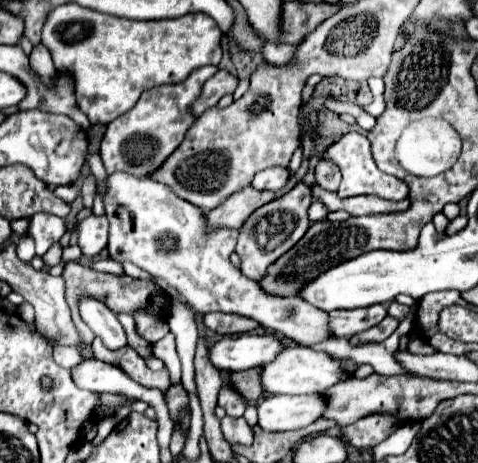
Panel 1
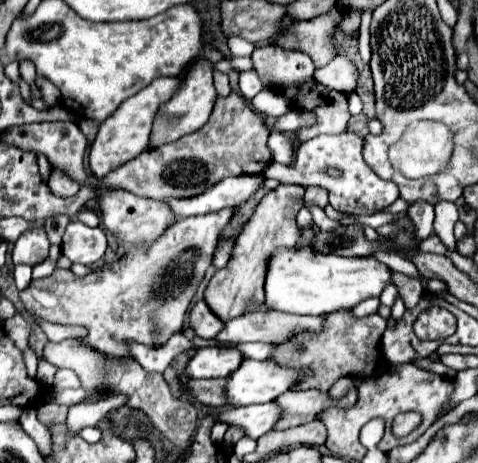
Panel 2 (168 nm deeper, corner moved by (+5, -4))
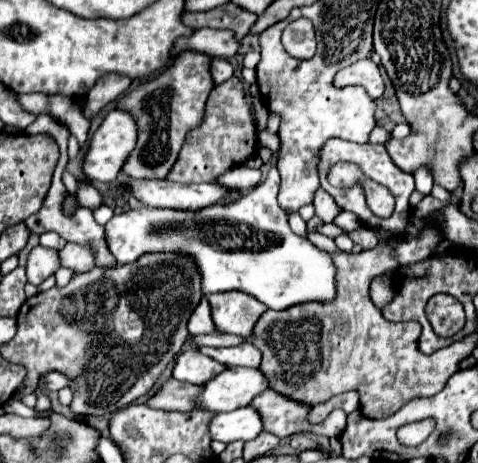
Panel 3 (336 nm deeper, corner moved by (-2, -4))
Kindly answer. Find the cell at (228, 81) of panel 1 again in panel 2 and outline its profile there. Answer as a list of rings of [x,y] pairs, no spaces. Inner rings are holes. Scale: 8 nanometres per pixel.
[[[198,60],[184,76],[182,88],[166,104],[160,106],[160,110],[156,114],[154,130],[152,130],[152,148],[174,142],[174,140],[202,128],[212,114],[214,102],[216,102],[216,90],[214,90],[214,82],[212,82],[212,64],[206,60]]]

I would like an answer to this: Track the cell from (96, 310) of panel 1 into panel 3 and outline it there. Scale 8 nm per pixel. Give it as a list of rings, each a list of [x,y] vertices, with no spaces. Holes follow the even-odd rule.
[[[249,342],[231,346],[231,348],[201,348],[201,354],[217,360],[219,364],[223,364],[227,368],[231,368],[231,366],[259,368],[259,364],[261,364],[261,352]]]

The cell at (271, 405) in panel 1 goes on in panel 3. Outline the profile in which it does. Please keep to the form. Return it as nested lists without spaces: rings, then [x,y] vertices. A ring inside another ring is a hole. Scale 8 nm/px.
[[[245,406],[243,410],[233,410],[227,414],[215,414],[209,422],[209,436],[225,444],[235,440],[253,440],[263,430],[257,410]]]

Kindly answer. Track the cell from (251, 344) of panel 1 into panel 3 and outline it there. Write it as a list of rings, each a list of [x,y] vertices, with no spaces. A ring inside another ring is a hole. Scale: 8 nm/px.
[[[187,350],[177,356],[173,366],[173,378],[201,386],[221,370],[223,370],[223,364],[199,354],[199,350]]]

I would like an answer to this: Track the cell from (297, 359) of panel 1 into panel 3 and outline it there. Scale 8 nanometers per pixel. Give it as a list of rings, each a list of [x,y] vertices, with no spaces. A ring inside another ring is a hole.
[[[227,368],[203,384],[203,392],[195,398],[195,408],[209,412],[231,412],[269,388],[267,378],[257,368]]]

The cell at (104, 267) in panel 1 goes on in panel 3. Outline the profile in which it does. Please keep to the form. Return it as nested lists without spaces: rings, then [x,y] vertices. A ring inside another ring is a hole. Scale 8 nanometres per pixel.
[[[35,246],[29,252],[29,260],[27,260],[27,280],[33,286],[39,286],[47,276],[55,274],[57,268],[59,268],[57,250]]]

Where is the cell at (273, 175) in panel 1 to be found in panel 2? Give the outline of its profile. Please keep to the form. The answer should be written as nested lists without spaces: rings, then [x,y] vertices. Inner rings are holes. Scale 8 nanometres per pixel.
[[[264,176],[226,178],[200,196],[182,198],[182,200],[168,198],[168,204],[174,210],[174,214],[178,214],[180,218],[194,216],[194,214],[210,214],[250,200],[262,188],[262,184],[264,184]]]

